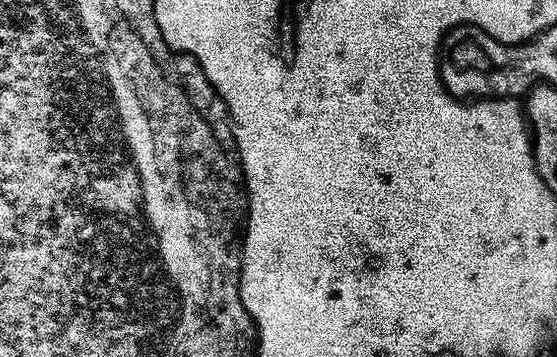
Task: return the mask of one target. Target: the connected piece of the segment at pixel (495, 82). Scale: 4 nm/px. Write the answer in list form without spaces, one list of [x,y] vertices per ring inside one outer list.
[[[454,26],[441,39],[439,51],[441,81],[457,96],[492,96],[512,98],[530,89],[523,72],[525,62],[516,44],[495,40],[477,26]]]

